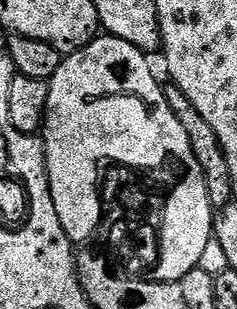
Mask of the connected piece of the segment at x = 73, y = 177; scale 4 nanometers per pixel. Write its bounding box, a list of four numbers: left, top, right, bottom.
[44,34,190,245]

